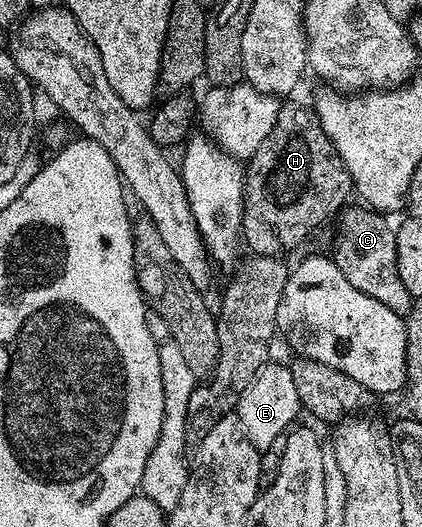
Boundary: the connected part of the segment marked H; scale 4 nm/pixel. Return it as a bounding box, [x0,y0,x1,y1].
[243,104,353,257]

